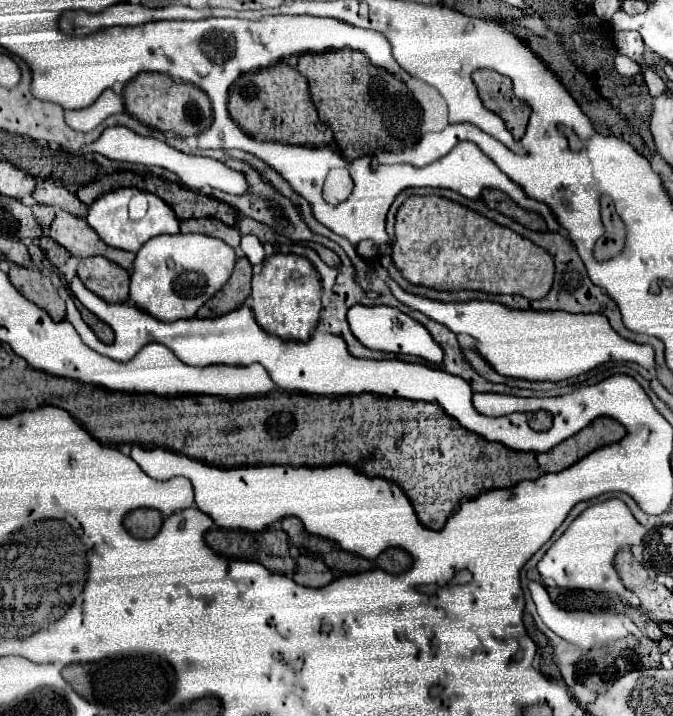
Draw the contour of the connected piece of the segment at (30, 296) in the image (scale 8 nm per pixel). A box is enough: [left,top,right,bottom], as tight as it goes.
[9,264,65,322]

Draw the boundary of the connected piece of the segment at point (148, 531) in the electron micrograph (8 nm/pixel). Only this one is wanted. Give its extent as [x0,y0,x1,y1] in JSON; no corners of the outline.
[125,510,163,540]

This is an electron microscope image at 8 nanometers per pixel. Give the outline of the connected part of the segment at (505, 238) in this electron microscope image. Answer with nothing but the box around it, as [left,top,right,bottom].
[391,196,555,300]

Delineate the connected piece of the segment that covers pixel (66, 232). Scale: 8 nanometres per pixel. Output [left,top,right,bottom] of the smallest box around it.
[49,210,135,272]

